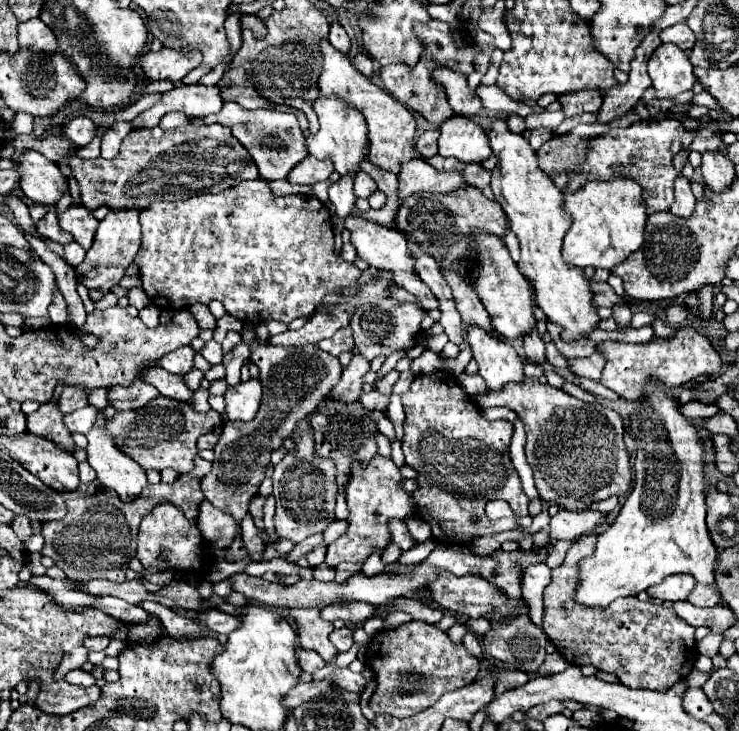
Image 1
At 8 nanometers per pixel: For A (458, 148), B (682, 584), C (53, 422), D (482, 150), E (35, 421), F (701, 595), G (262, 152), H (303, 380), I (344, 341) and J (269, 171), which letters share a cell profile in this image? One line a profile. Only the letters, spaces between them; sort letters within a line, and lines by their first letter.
A D
B
C E
F
G J
H
I

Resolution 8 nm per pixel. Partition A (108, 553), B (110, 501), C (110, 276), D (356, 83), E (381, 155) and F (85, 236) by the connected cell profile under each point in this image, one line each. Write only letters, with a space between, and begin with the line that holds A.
A B
C
D E
F

